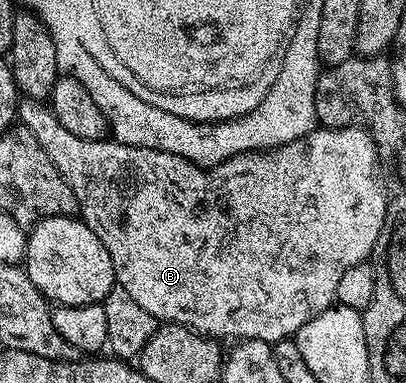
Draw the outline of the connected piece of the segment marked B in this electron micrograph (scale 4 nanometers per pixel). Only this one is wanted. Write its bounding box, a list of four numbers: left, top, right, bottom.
[16,99,388,346]

